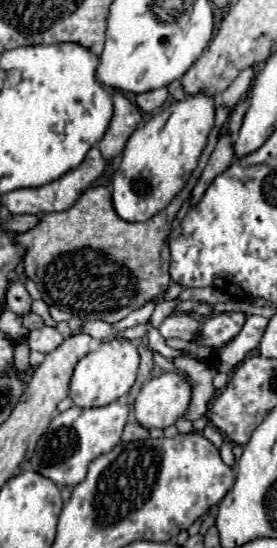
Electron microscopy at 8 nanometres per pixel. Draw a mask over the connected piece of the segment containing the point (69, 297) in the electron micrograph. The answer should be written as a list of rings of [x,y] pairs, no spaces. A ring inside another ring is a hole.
[[[224,105],[216,109],[216,127],[208,137],[208,145],[202,151],[197,168],[172,203],[152,219],[144,223],[120,219],[112,205],[112,193],[106,187],[90,187],[70,209],[48,213],[32,231],[18,235],[18,243],[26,247],[26,275],[44,293],[42,299],[46,305],[56,305],[60,311],[72,313],[84,321],[100,319],[106,323],[118,323],[146,303],[158,301],[168,291],[172,283],[168,273],[168,237],[172,223],[206,167],[208,157],[216,147],[218,133],[228,119],[228,111],[230,109]]]

